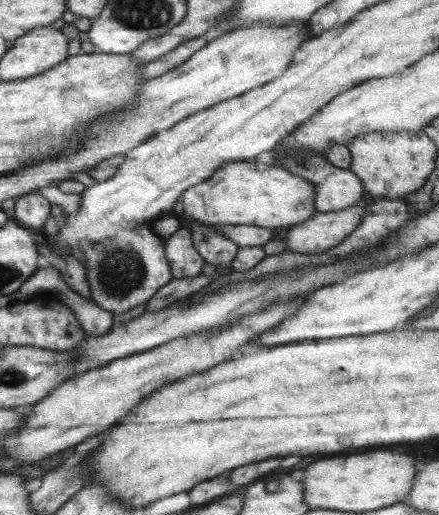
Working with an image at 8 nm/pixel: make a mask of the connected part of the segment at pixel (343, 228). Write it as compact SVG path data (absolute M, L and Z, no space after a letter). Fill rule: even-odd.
M367 197L356 204L338 212L316 212L312 218L290 227L286 234L287 250L300 253L321 253L341 244L362 222L366 206L373 199Z

